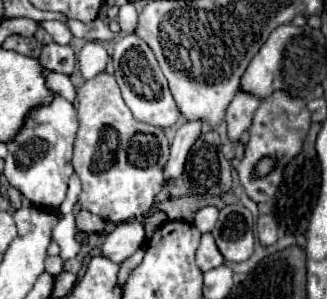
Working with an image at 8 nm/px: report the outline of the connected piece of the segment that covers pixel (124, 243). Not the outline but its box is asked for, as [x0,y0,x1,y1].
[101,220,145,264]

